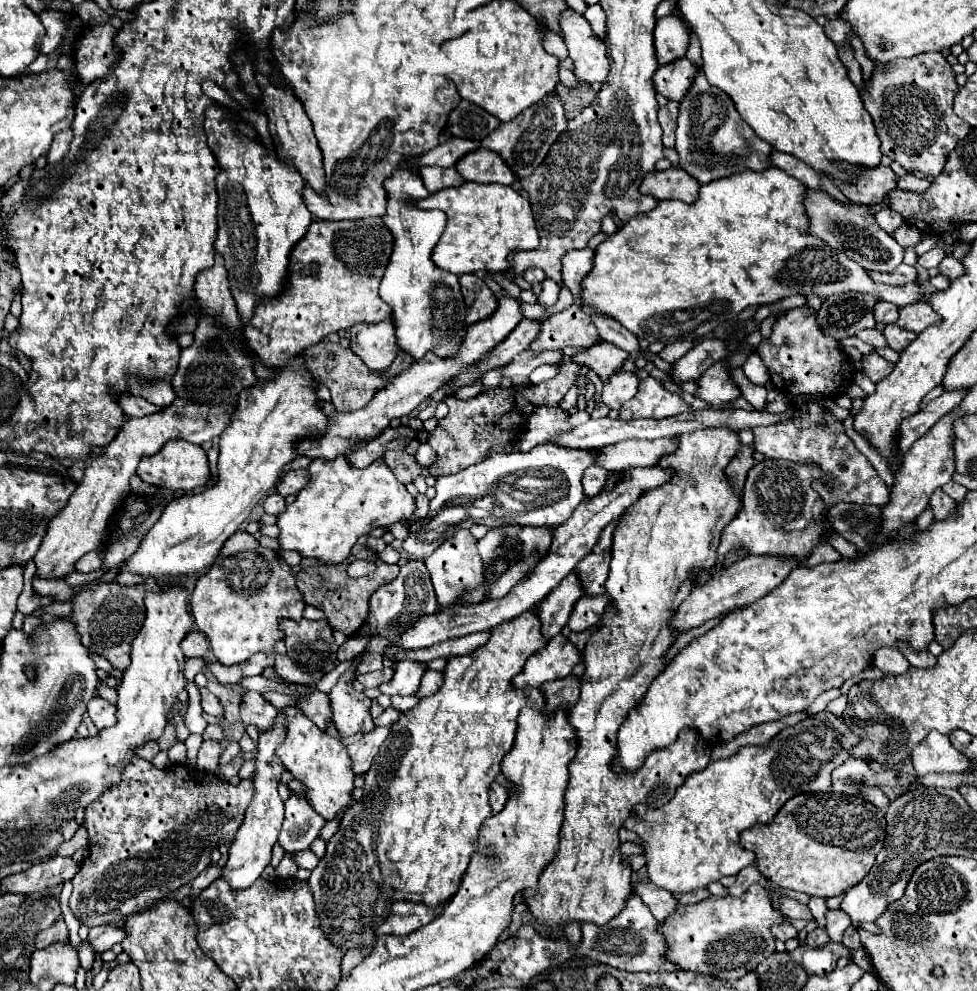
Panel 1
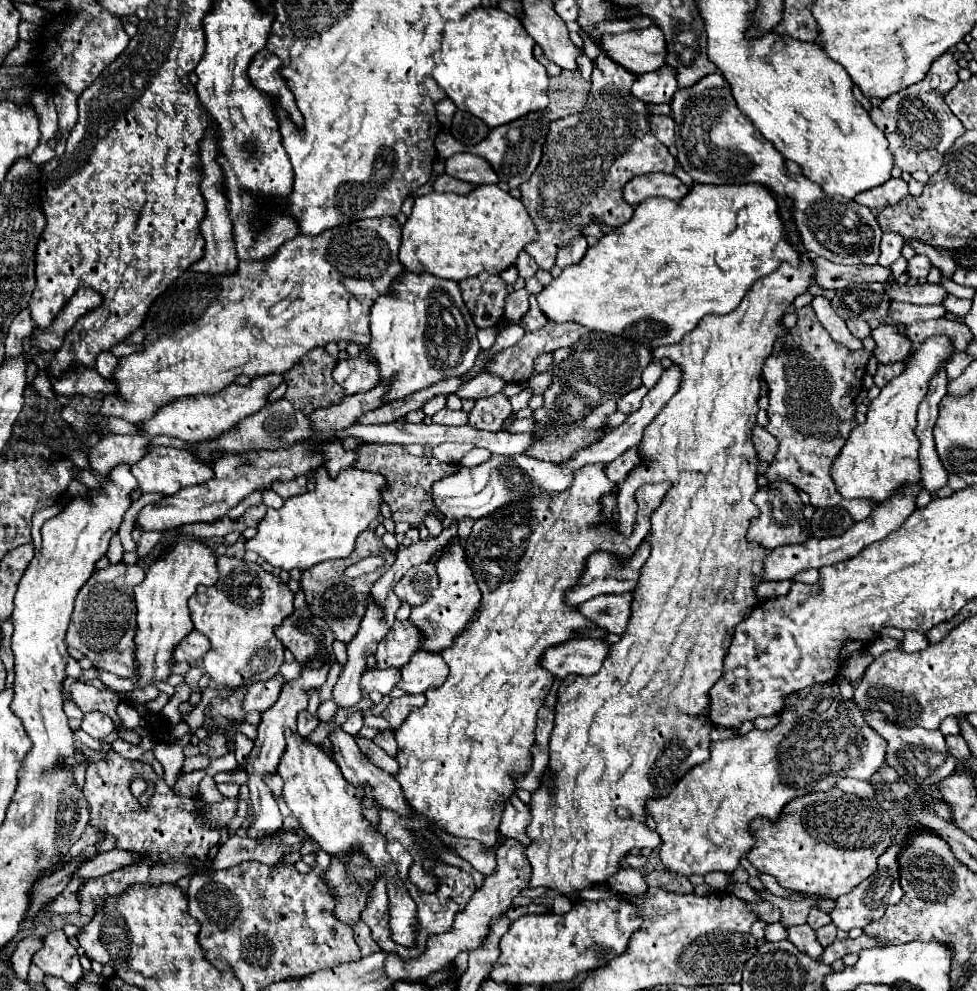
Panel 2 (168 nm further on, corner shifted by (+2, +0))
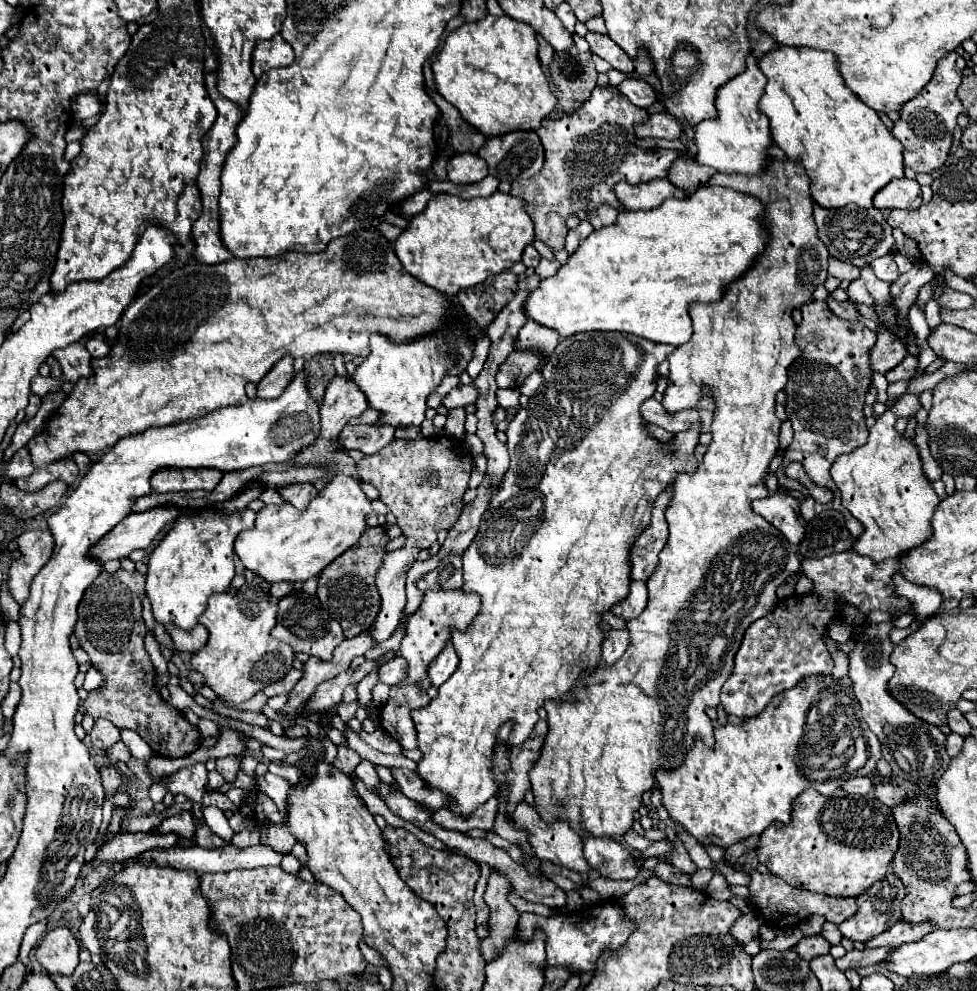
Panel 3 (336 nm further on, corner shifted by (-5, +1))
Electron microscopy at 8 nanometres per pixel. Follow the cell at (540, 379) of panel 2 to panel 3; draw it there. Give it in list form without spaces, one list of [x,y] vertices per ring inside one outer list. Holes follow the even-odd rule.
[[[534,371],[532,375],[528,375],[528,377],[526,377],[526,381],[524,381],[522,389],[520,389],[520,391],[522,391],[522,395],[532,397],[532,395],[538,391],[540,383],[542,383],[542,373],[540,373],[540,371]]]

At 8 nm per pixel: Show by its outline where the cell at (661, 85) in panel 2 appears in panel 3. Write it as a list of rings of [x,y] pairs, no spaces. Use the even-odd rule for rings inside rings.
[[[624,79],[618,89],[638,107],[650,107],[658,95],[654,91],[654,85],[646,83],[646,81],[640,81],[640,79]]]

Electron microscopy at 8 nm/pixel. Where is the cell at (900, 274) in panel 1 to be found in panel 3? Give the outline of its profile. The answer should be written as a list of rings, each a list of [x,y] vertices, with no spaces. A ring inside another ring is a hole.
[[[830,257],[828,271],[830,271],[832,277],[836,277],[836,279],[840,279],[840,281],[856,281],[856,277],[860,277],[860,267],[842,263],[842,261],[834,259],[834,257]]]

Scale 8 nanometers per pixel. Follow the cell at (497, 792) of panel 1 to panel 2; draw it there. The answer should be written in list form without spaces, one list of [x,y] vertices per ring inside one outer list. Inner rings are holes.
[[[515,794],[511,798],[507,798],[505,808],[503,808],[503,816],[501,816],[501,824],[499,824],[499,832],[505,838],[515,838],[523,846],[529,846],[531,838],[525,832],[529,822],[531,822],[529,806],[523,804]]]

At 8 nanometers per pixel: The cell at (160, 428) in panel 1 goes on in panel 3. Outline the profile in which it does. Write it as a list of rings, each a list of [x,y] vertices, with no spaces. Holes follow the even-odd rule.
[[[284,357],[280,359],[268,373],[266,377],[256,385],[256,399],[274,399],[280,397],[280,393],[286,389],[286,385],[292,381],[294,377],[294,369],[292,369],[294,359],[292,357]]]

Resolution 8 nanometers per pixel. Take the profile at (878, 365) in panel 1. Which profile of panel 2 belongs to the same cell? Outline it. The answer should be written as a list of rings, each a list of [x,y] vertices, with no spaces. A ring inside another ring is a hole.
[[[895,362],[891,366],[883,366],[881,364],[879,370],[877,370],[877,374],[875,374],[875,384],[877,386],[885,386],[889,380],[897,378],[903,370],[905,370],[905,362]]]

